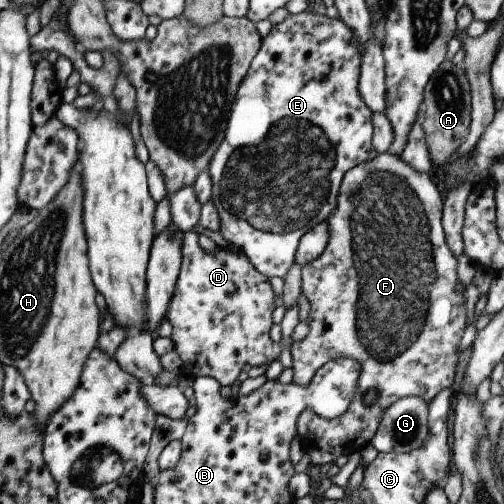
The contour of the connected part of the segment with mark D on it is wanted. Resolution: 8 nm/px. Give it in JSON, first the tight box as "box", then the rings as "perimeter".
{"box":[166,230,283,391],"perimeter":[[[194,230],[183,233],[182,266],[166,320],[173,326],[170,338],[173,342],[173,350],[184,364],[184,374],[186,374],[186,360],[188,360],[190,376],[212,377],[227,391],[238,380],[238,374],[246,364],[251,367],[268,368],[272,361],[278,360],[283,348],[280,343],[270,339],[276,295],[269,278],[250,262],[245,252],[234,246],[229,248],[218,246],[213,253],[206,252],[198,243],[198,235]]]}

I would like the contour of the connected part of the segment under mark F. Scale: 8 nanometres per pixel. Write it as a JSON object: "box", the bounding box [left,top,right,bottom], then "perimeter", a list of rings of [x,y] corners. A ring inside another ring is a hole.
{"box":[292,152,468,469],"perimeter":[[[388,152],[378,153],[373,160],[363,162],[346,172],[343,176],[337,198],[336,208],[327,218],[330,238],[325,251],[318,259],[313,260],[301,268],[301,277],[303,280],[302,294],[308,298],[311,304],[308,317],[311,331],[304,340],[292,342],[293,382],[296,384],[308,386],[314,378],[315,372],[318,372],[318,369],[322,368],[323,364],[331,360],[338,361],[340,356],[356,361],[359,363],[359,368],[361,369],[355,393],[344,414],[333,419],[325,419],[311,405],[305,411],[302,411],[302,414],[297,420],[297,434],[299,435],[299,441],[304,454],[306,453],[310,456],[310,466],[318,465],[323,469],[335,463],[336,459],[340,458],[340,456],[346,455],[349,457],[354,452],[360,453],[364,446],[371,444],[371,440],[376,434],[384,411],[391,404],[394,404],[394,401],[407,396],[420,396],[420,398],[423,398],[429,403],[443,388],[450,388],[450,385],[454,382],[454,374],[456,374],[454,368],[456,362],[458,362],[461,338],[467,327],[466,324],[468,324],[468,314],[464,307],[464,300],[466,300],[464,297],[465,286],[458,279],[458,270],[456,269],[458,259],[453,253],[453,250],[447,245],[445,230],[441,223],[444,200],[442,200],[442,194],[440,194],[437,184],[432,181],[430,176],[416,172],[399,156],[391,155]],[[368,389],[376,389],[379,394],[379,399],[371,407],[366,406],[363,401],[364,393]]]}

